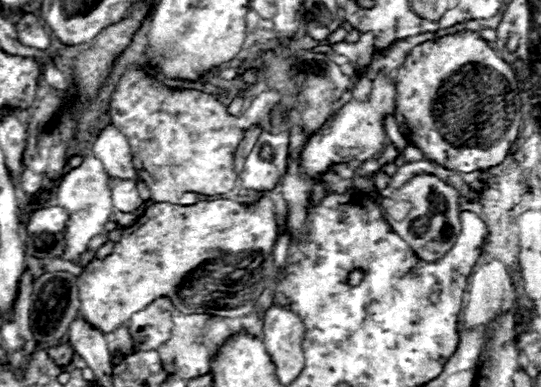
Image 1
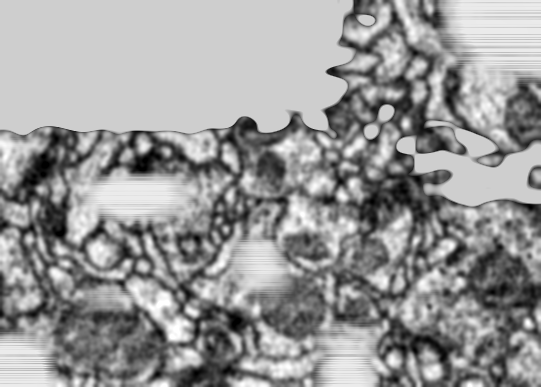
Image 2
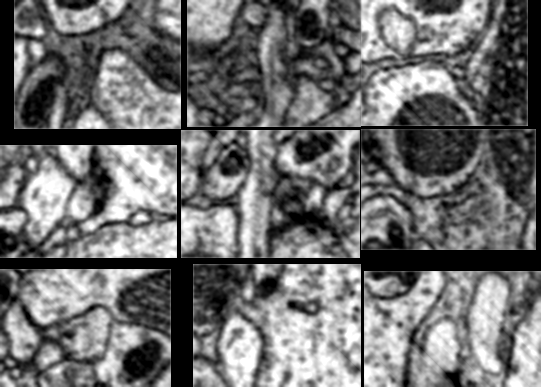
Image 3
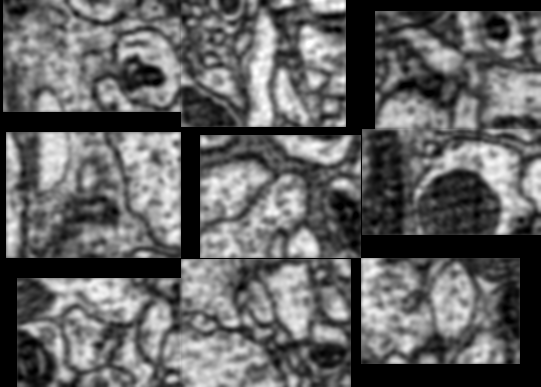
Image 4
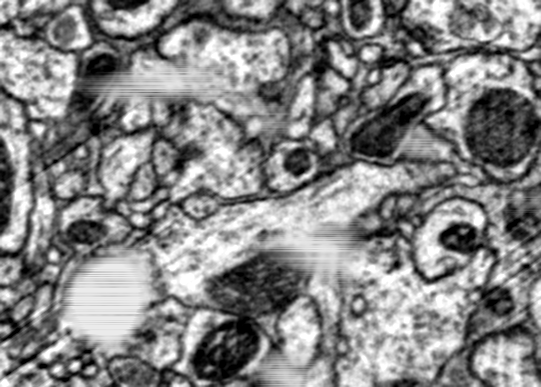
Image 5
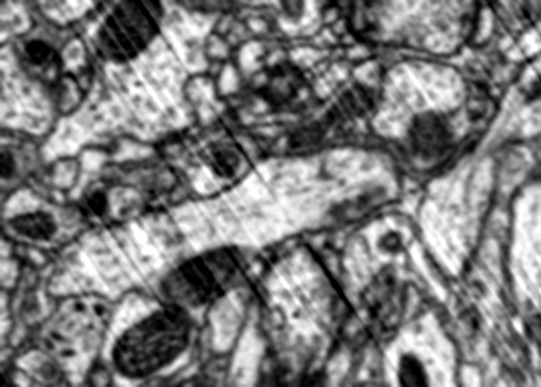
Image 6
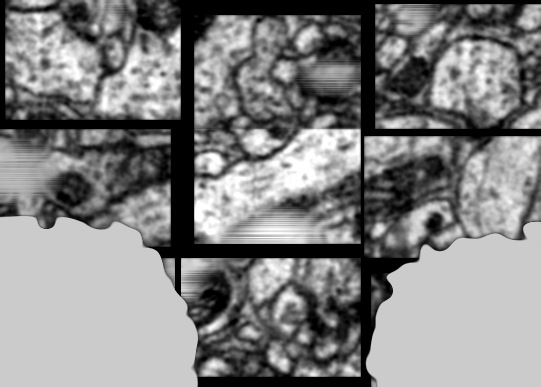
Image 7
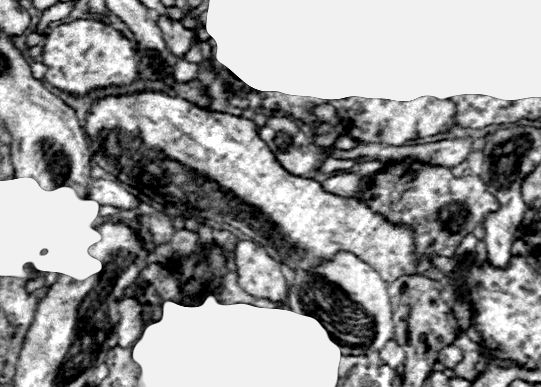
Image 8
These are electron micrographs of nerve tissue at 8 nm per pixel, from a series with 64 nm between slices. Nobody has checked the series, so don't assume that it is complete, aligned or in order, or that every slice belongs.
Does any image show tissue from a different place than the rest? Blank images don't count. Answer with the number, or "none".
2

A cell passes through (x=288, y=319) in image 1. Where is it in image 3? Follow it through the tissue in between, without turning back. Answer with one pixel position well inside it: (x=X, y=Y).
(x=241, y=346)

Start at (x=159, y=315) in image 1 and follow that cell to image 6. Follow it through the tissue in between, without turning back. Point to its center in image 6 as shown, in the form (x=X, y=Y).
(x=73, y=336)

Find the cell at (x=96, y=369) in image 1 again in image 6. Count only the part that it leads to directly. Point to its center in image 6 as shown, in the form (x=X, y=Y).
(x=4, y=268)

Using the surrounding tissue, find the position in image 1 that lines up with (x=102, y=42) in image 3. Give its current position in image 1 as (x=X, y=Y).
(x=111, y=48)

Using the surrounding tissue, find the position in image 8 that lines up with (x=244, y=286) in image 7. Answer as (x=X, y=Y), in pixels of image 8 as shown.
(x=290, y=298)

